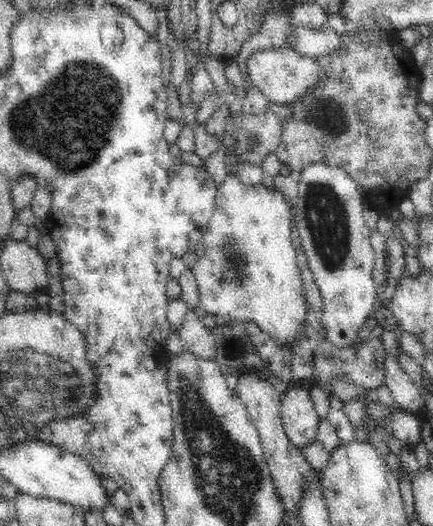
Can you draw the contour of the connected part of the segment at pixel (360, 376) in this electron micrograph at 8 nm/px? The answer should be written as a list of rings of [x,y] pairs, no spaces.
[[[305,321],[303,338],[301,341],[297,341],[301,349],[281,350],[255,324],[245,323],[245,330],[265,366],[272,372],[273,376],[279,377],[285,385],[311,379],[317,379],[318,382],[322,383],[329,381],[339,372],[345,372],[349,378],[366,391],[379,389],[385,385],[385,366],[389,354],[385,351],[380,337],[368,337],[359,343],[354,342],[351,346],[339,348],[333,346],[325,336],[317,333],[309,322]]]

